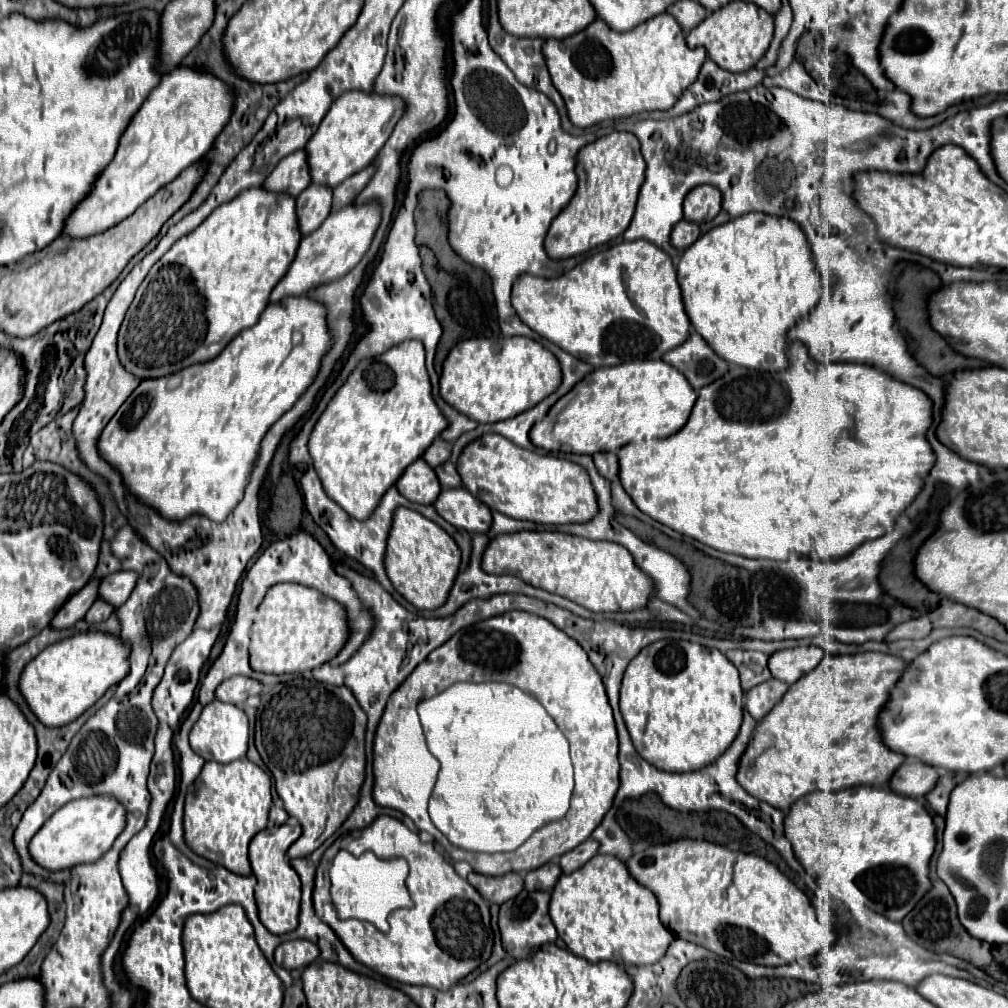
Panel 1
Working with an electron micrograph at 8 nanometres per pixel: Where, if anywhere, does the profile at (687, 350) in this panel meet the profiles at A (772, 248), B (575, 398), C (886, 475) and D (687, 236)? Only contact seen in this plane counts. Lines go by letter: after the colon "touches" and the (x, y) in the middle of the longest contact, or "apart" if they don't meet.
A: touches (709, 346)
B: touches (681, 373)
C: touches (716, 379)
D: apart

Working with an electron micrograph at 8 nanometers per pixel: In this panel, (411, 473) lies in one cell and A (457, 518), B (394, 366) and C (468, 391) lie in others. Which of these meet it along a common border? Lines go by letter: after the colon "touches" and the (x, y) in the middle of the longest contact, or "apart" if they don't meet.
A: touches (436, 497)
B: touches (405, 468)
C: apart

